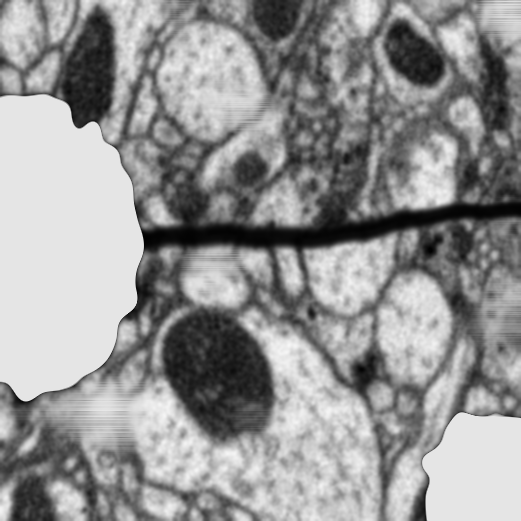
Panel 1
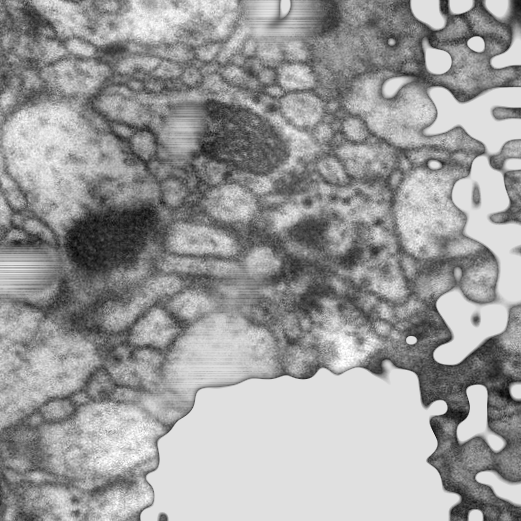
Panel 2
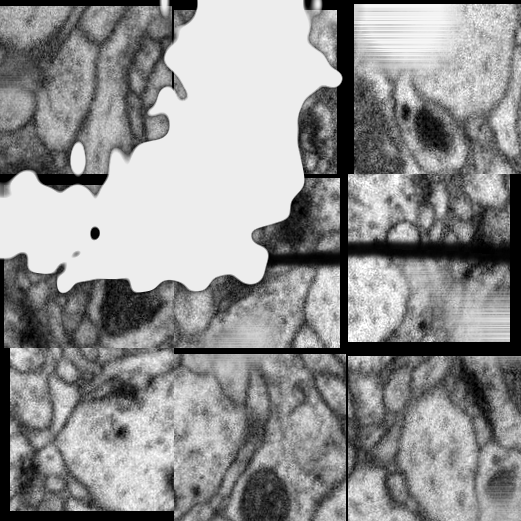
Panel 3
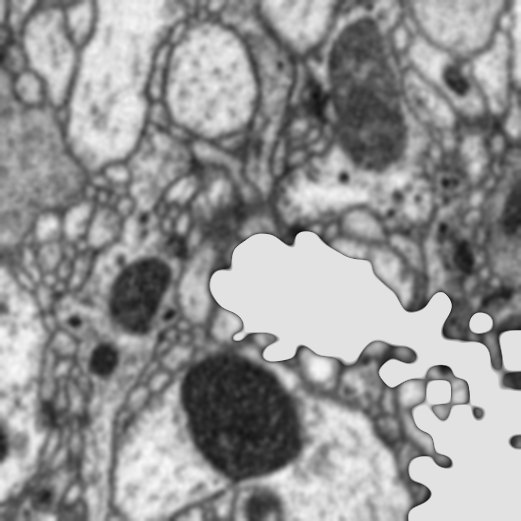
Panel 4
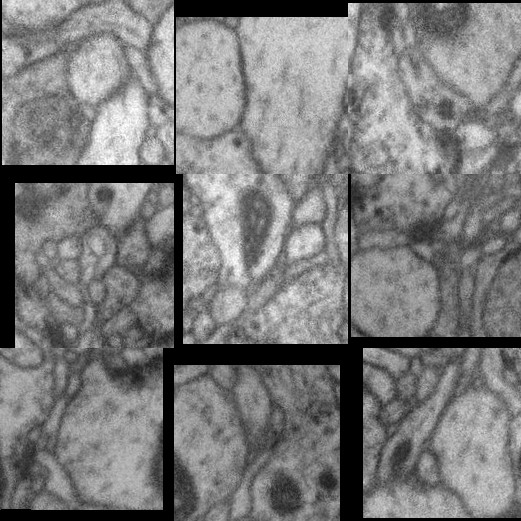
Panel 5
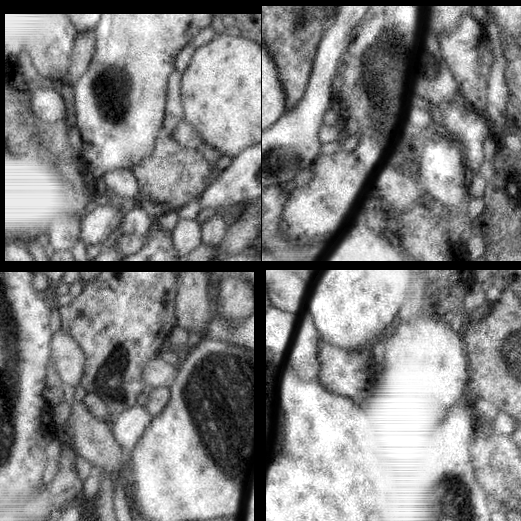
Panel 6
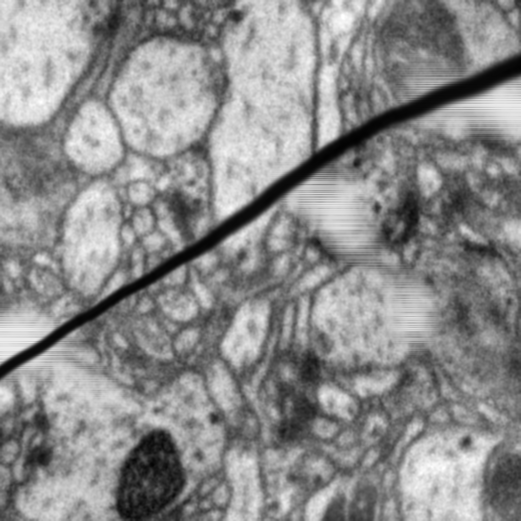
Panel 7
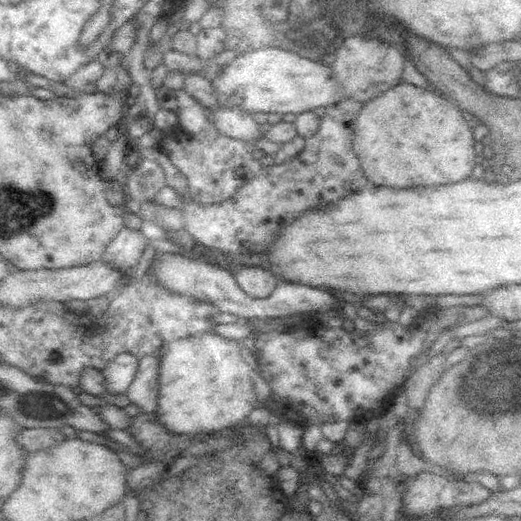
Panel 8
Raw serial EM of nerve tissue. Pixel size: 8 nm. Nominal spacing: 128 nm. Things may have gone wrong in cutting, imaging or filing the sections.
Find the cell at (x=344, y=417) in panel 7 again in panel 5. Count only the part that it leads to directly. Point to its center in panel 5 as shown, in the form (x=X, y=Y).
(x=381, y=385)

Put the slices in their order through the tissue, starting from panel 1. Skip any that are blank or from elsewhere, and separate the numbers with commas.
1, 6, 4, 2, 3, 5, 8, 7

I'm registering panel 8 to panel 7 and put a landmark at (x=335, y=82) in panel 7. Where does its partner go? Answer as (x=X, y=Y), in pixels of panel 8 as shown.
(x=445, y=308)

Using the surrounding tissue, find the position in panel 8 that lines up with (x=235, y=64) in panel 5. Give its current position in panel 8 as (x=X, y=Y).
(x=438, y=178)

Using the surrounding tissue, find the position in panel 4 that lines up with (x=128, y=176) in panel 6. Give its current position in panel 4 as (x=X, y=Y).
(x=115, y=159)

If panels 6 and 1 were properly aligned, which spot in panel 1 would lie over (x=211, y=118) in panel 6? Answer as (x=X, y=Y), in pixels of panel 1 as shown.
(x=180, y=110)

